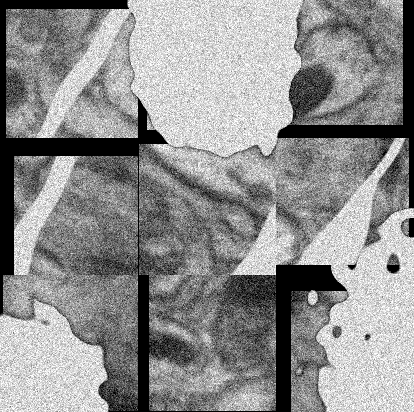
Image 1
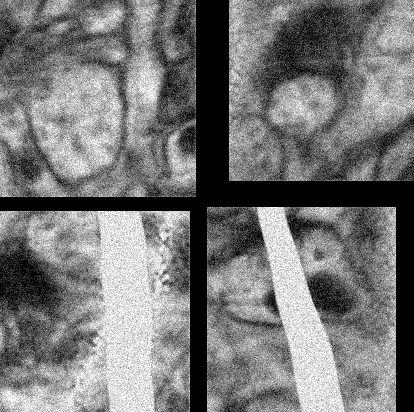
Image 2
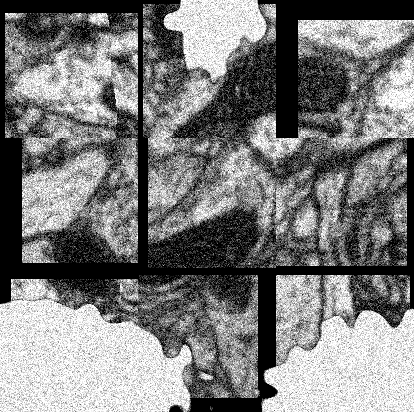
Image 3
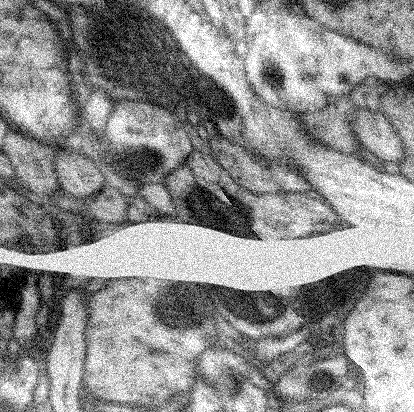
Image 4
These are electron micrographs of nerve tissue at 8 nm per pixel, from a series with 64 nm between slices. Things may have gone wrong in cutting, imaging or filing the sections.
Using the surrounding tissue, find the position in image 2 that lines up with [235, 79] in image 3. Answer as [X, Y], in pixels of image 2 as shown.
[274, 42]

